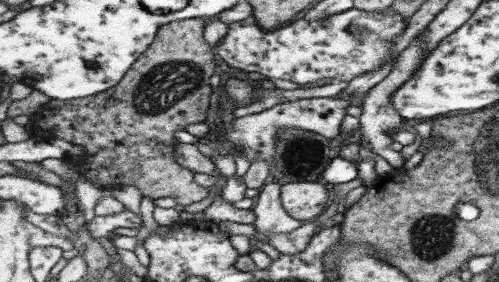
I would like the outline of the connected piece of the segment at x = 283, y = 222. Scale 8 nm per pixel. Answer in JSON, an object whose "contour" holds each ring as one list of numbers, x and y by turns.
{"contour":[[272,181,261,187,252,212,255,219,251,224,254,228,253,238,259,243,267,243,273,235,290,233,298,229,303,221,289,217,280,205,280,186]]}

